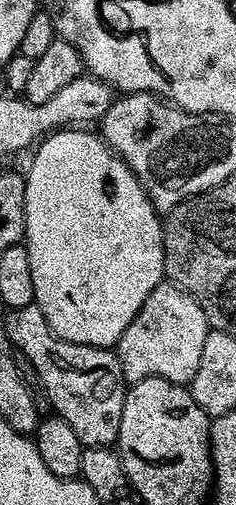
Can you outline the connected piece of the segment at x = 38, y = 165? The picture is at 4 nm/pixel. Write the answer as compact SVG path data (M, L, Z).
M65 128L57 130L45 137L35 147L36 155L32 163L26 169L26 181L24 184L24 237L23 245L28 247L30 256L30 276L34 279L34 305L40 309L42 316L46 316L48 326L57 338L82 344L83 346L115 347L117 340L130 328L130 320L138 316L142 304L146 304L146 296L158 288L160 282L165 281L164 273L164 228L161 215L148 198L148 193L142 188L142 184L134 176L130 167L122 161L119 154L108 147L108 143L100 137L99 133L92 134L88 128Z

